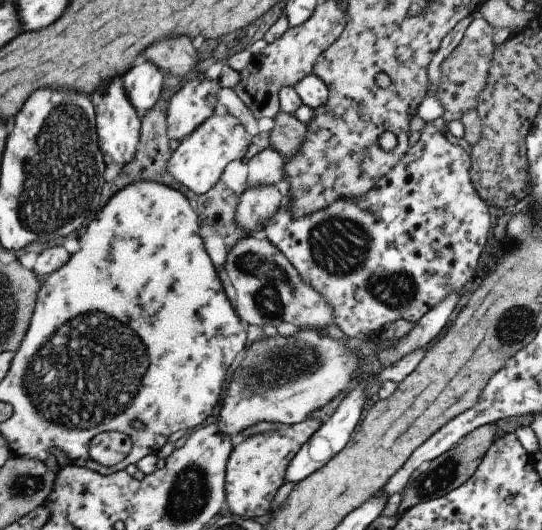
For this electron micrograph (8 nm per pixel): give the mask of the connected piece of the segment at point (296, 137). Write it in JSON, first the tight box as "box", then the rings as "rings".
{"box":[269,111,306,156],"rings":[[[283,111],[273,117],[274,125],[269,131],[269,146],[281,156],[291,156],[302,143],[306,128],[294,114]]]}

